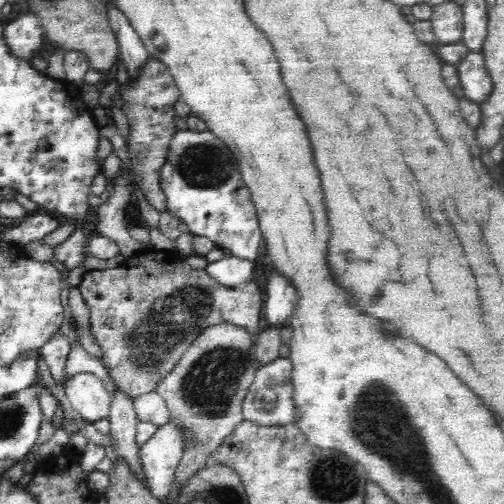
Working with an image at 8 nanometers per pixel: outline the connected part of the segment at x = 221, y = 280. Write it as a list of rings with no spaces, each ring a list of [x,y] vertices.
[[[226,255],[222,260],[208,263],[204,269],[206,273],[218,284],[228,288],[245,285],[252,280],[251,260],[242,260],[233,255]]]

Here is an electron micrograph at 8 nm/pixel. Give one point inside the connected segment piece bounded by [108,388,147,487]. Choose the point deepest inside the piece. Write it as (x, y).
(123, 419)

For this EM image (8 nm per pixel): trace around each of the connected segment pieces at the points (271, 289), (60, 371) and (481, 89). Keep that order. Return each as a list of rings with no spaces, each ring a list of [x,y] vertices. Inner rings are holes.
[[[278,272],[270,276],[264,300],[264,314],[269,326],[280,330],[288,325],[295,308],[296,293],[292,284]],[[280,326],[280,328],[278,328]]]
[[[60,333],[53,334],[40,348],[44,362],[50,368],[52,378],[57,385],[66,387],[69,379],[66,377],[67,354],[70,352],[71,344],[68,337],[62,337]]]
[[[469,51],[457,64],[457,69],[464,96],[475,103],[486,102],[492,92],[492,80],[488,76],[485,56],[481,52]]]

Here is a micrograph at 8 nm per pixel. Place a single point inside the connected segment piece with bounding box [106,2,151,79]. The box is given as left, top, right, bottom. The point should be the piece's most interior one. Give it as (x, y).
(134, 55)

